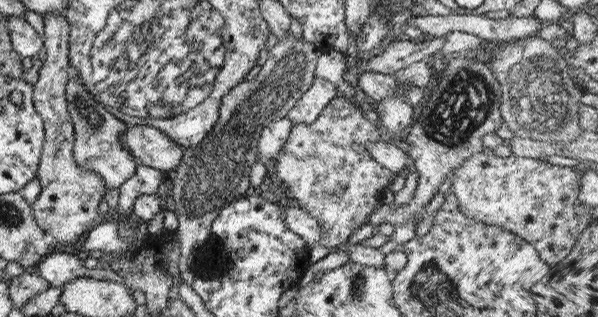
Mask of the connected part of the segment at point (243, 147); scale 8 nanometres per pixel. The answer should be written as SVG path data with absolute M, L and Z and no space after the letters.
M286 33L282 39L277 39L277 43L268 51L265 62L260 65L257 75L251 80L237 84L221 98L218 106L218 118L211 131L199 143L185 149L179 166L172 172L173 187L170 189L169 197L175 204L173 214L176 215L178 224L175 235L179 240L176 268L180 279L187 285L191 285L191 281L195 279L193 273L189 271L193 247L207 241L209 226L218 216L220 209L242 197L249 188L249 173L251 166L256 162L258 137L262 129L274 119L285 116L289 111L289 98L299 97L307 89L309 83L302 83L295 74L304 63L303 55L307 55L307 45L301 40L297 40L291 33Z

